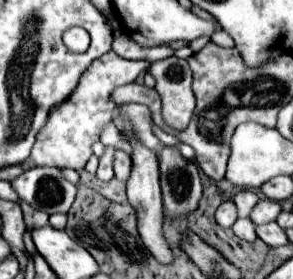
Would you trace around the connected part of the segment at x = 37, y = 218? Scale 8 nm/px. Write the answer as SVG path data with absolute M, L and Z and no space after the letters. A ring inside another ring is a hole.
M19 201L21 210L23 212L25 226L29 228L29 232L33 232L33 230L37 230L37 228L43 228L43 226L47 226L47 214L43 214L43 212L37 212L37 210L33 210L27 202Z

